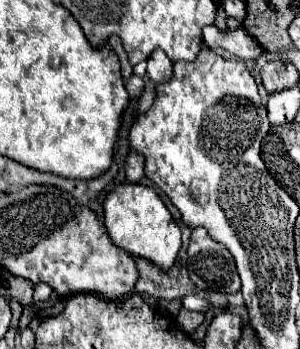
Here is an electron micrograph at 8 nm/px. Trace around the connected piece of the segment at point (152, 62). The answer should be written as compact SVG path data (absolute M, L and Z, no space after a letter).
M161 48L151 52L151 56L147 58L147 76L155 84L161 84L163 80L167 80L167 76L171 76L171 60Z

